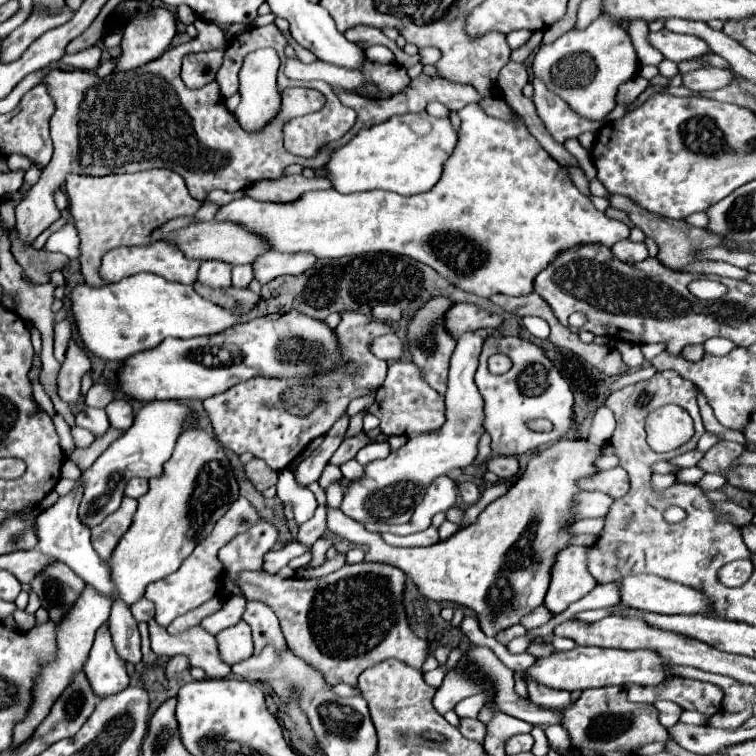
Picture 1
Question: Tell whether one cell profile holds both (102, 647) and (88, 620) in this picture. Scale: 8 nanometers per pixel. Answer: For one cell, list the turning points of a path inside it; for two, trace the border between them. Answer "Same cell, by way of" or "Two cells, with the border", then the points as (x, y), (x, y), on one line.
Two cells, with the border (83, 669), (95, 641), (97, 630), (100, 628), (100, 625), (104, 624), (104, 621), (108, 621)

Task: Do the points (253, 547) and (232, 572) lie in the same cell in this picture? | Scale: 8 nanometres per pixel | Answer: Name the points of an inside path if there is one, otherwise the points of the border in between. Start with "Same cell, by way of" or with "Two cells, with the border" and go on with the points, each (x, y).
Same cell, by way of (242, 558)

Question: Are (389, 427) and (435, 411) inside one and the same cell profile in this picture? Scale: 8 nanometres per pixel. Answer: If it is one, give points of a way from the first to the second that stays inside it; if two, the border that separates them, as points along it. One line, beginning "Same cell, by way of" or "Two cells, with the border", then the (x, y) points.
Same cell, by way of (412, 415)

